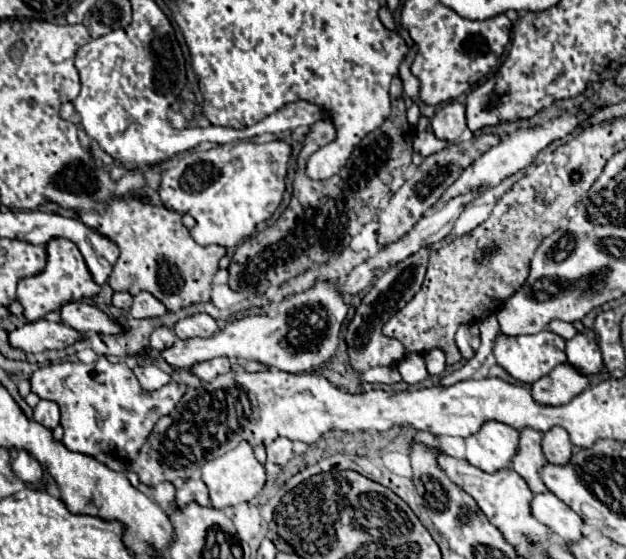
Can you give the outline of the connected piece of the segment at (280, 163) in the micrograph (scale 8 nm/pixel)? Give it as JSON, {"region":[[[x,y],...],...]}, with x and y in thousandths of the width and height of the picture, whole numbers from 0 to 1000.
{"region":[[[452,250],[423,258],[385,254],[366,268],[353,261],[337,268],[308,268],[264,308],[254,333],[257,361],[270,376],[305,383],[315,394],[305,415],[315,436],[375,444],[388,426],[407,415],[411,401],[430,394],[449,369],[465,272],[468,265]]]}

